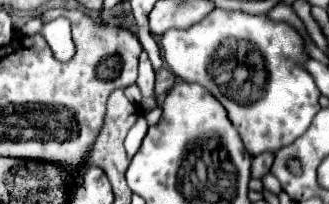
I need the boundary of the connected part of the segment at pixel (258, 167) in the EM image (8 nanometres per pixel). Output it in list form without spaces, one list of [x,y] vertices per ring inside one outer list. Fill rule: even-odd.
[[[270,154],[256,156],[256,158],[252,160],[252,178],[258,178],[258,180],[262,180],[262,178],[264,178],[264,176],[270,172],[272,160],[274,160],[274,156],[270,156]]]

